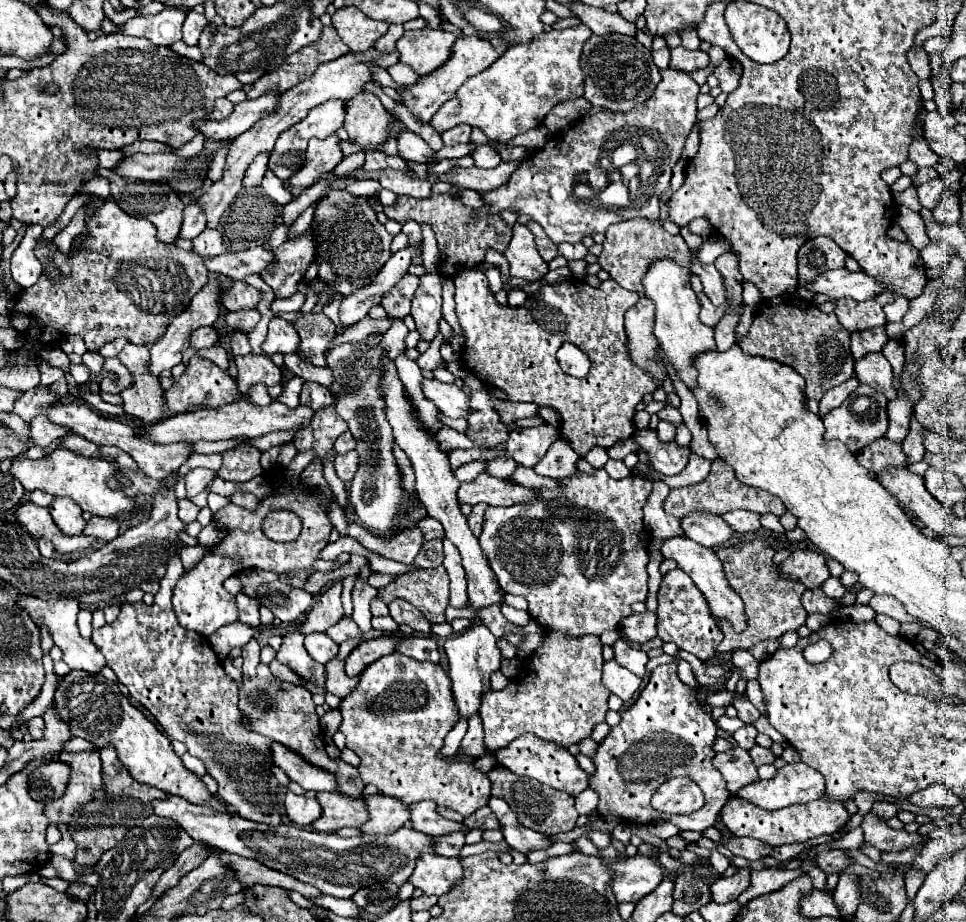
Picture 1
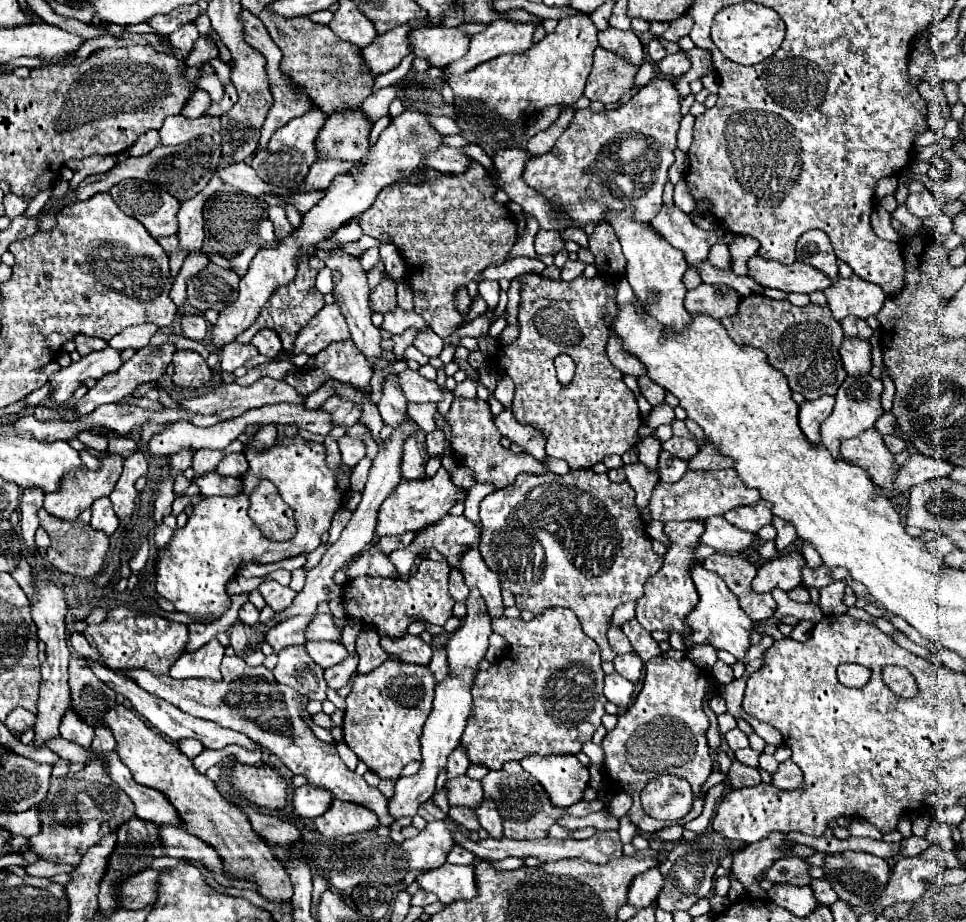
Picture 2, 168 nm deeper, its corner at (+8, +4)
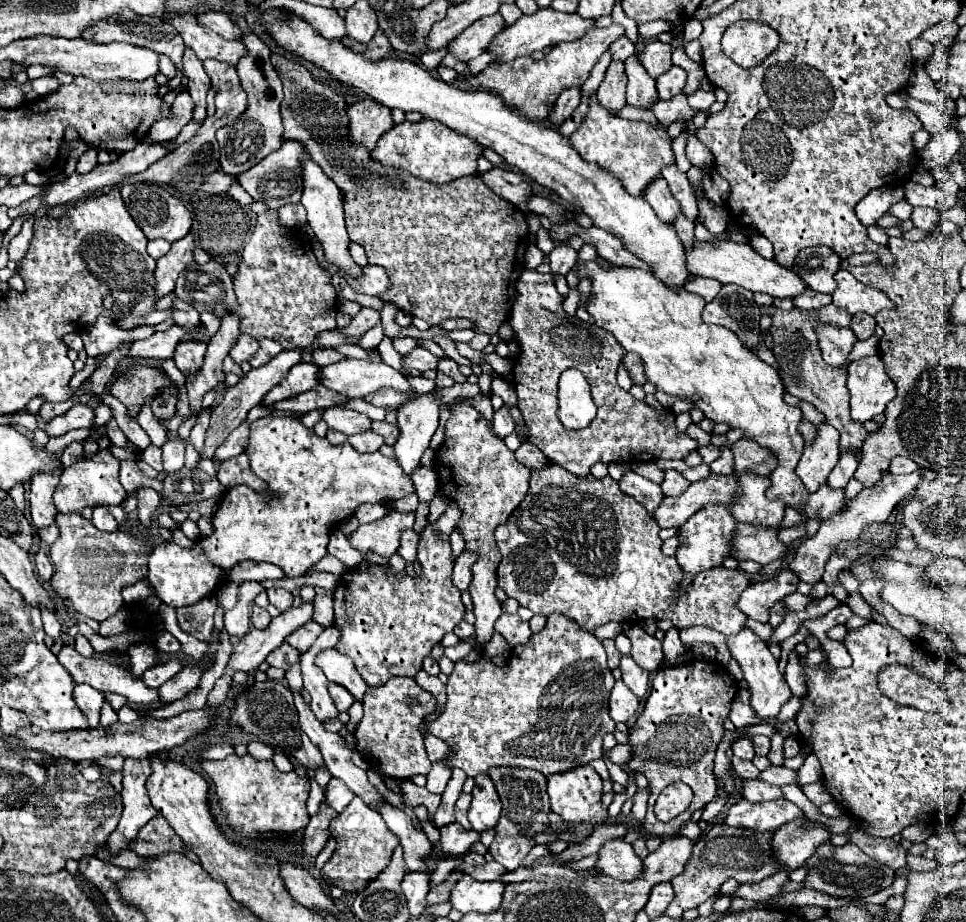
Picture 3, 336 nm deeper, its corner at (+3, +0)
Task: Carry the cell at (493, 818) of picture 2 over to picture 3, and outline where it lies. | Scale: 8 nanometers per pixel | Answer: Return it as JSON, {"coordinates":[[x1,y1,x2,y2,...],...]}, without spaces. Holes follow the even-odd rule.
{"coordinates":[[479,774,475,778,475,788,471,792,473,802,469,808,469,822,473,830,485,832,497,826,501,816,501,802,497,798,495,786,487,774]]}

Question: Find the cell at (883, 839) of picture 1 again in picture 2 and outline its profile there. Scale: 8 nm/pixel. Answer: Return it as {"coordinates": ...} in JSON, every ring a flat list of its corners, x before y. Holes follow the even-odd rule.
{"coordinates":[[910,836,902,840,902,856,918,856,928,848,928,840,926,838,918,838,918,836]]}

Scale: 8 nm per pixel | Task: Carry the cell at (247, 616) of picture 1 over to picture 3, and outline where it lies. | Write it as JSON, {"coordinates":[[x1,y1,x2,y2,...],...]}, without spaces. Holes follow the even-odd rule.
{"coordinates":[[253,606,251,608,251,622,255,628,267,628,269,622,271,622,271,616,265,608,259,608,259,606]]}

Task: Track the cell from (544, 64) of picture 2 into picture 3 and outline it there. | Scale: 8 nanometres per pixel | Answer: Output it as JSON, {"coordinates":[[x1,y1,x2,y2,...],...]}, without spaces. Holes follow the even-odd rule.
{"coordinates":[[611,24,609,28,591,28,579,40,559,42,541,60,533,60,527,56,527,58,515,58,513,62,507,62,507,64,493,62,477,76,465,78,465,86,491,90,509,108,515,108,519,114,523,114,531,120,545,120,549,116,555,100,559,98,559,94,565,88,583,86,585,80,589,78,591,68,597,64,599,56,609,48,613,38,619,38,621,34,625,34,625,30,619,24]]}

